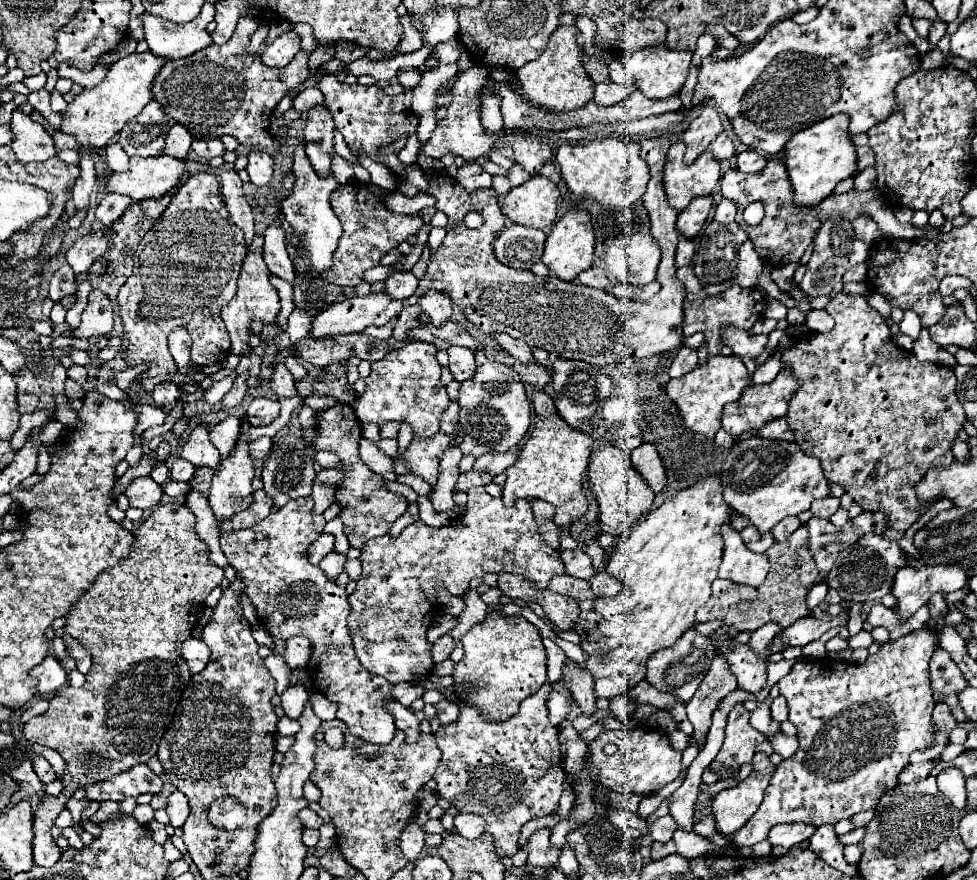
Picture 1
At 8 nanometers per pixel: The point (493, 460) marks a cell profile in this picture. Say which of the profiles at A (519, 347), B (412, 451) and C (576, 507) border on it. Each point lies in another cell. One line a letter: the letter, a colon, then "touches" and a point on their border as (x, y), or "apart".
A: apart
B: apart
C: touches (513, 463)

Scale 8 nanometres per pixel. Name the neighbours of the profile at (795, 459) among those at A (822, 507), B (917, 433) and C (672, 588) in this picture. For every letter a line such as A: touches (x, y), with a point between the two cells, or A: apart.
A: touches (817, 499)
B: touches (814, 457)
C: touches (723, 492)

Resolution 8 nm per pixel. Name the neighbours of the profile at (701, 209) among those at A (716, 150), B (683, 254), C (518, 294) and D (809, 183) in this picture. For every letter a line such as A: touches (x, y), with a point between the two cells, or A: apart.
A: apart
B: touches (686, 237)
C: touches (676, 226)
D: apart

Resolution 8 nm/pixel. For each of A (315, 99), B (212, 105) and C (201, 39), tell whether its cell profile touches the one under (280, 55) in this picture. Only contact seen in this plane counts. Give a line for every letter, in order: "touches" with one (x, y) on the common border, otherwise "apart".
A: apart
B: touches (271, 66)
C: apart

